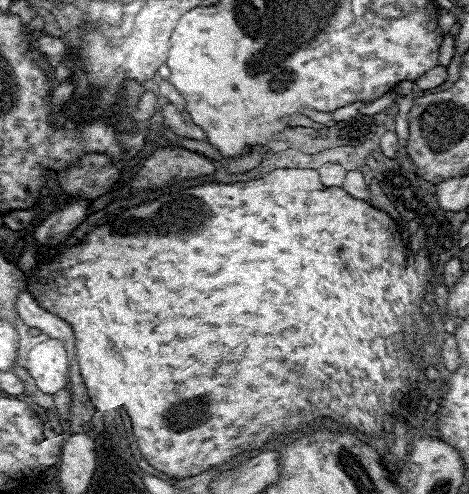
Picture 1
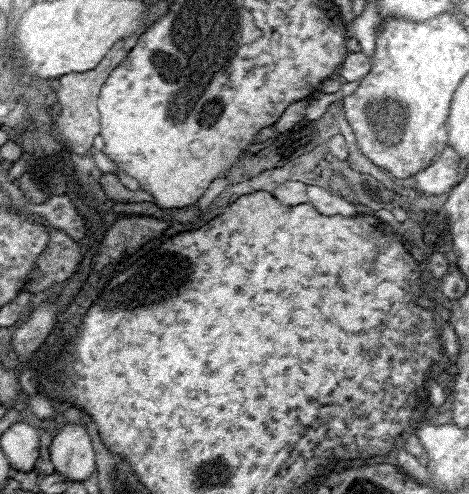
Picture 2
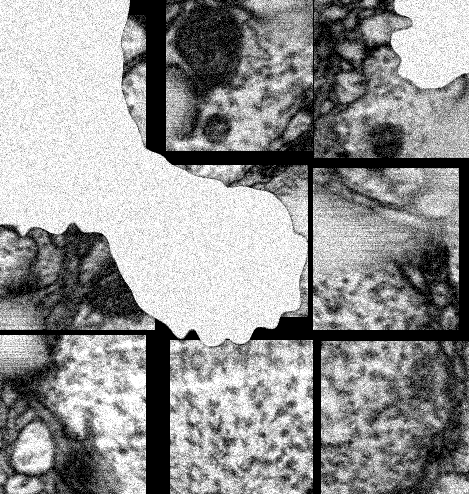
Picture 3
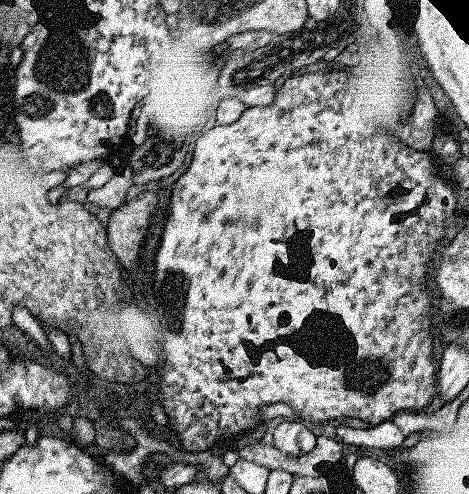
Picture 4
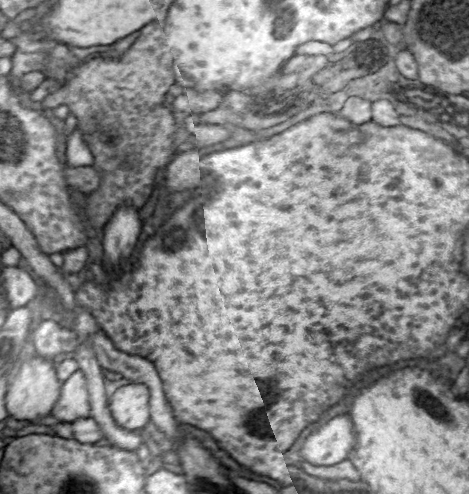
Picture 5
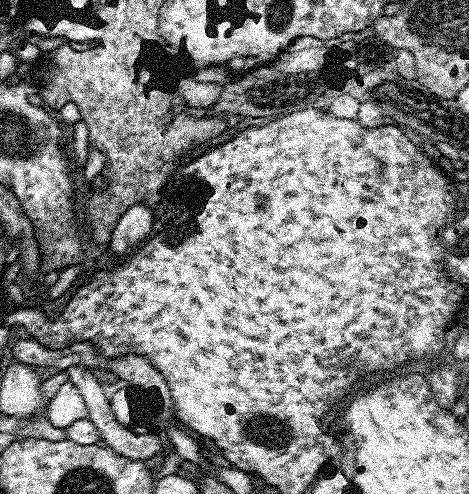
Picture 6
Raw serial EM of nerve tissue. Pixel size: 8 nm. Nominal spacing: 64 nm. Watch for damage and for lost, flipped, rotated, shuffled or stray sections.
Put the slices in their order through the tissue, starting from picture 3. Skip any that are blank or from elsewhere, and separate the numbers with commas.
3, 2, 1, 5, 6, 4

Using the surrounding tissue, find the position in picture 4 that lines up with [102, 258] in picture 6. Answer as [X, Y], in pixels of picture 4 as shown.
[152, 384]

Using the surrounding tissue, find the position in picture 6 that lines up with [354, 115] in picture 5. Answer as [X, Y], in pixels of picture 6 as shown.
[345, 110]

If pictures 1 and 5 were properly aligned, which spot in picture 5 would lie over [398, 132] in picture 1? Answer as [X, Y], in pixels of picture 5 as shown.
[408, 49]

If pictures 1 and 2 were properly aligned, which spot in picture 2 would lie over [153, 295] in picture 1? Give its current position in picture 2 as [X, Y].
[162, 357]

